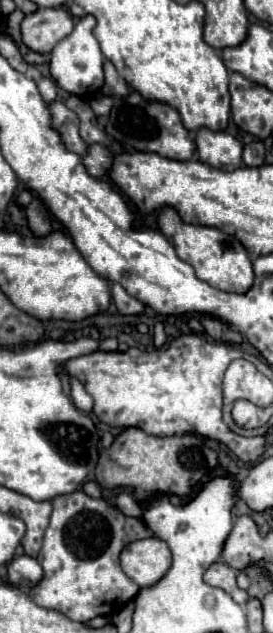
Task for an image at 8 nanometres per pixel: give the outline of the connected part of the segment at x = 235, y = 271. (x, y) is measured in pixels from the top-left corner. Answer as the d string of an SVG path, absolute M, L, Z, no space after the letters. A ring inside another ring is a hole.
M165 207L159 211L159 227L161 233L169 239L169 243L175 247L177 257L185 259L195 269L195 275L209 283L211 287L217 287L219 291L229 293L245 293L249 287L253 287L253 261L249 259L249 253L245 247L233 239L231 235L225 235L223 231L215 227L201 227L201 225L187 225L179 219L177 211L171 207Z

